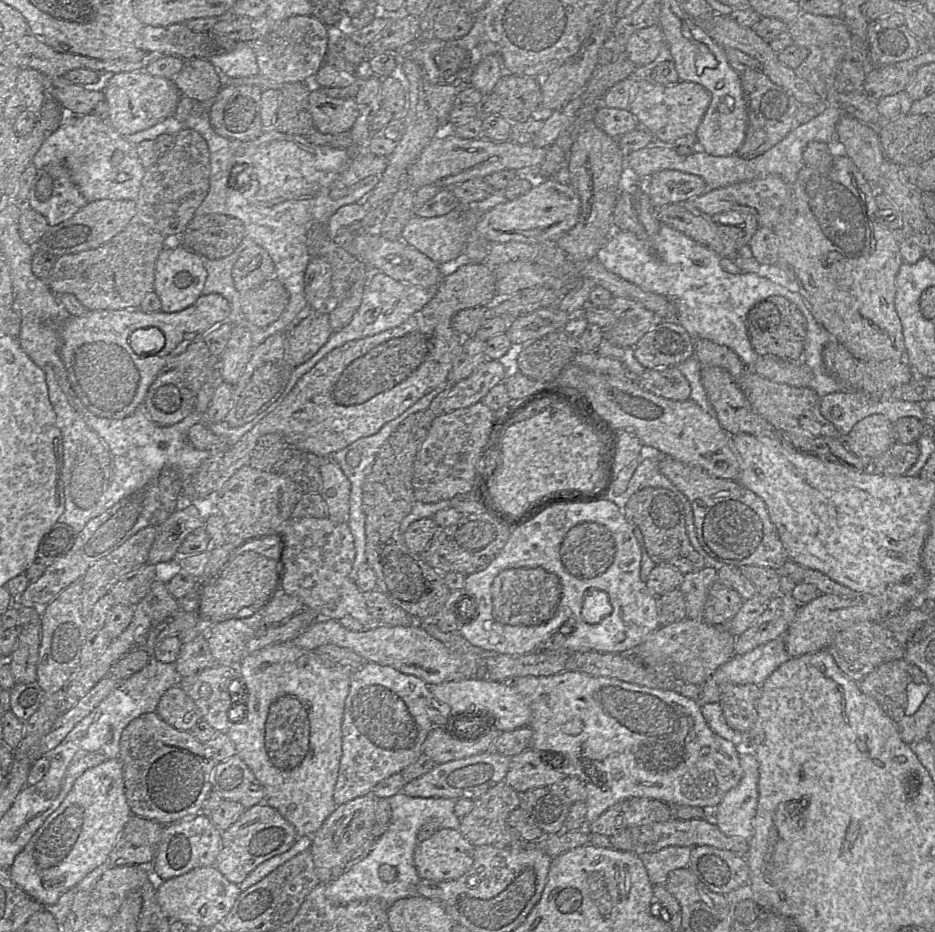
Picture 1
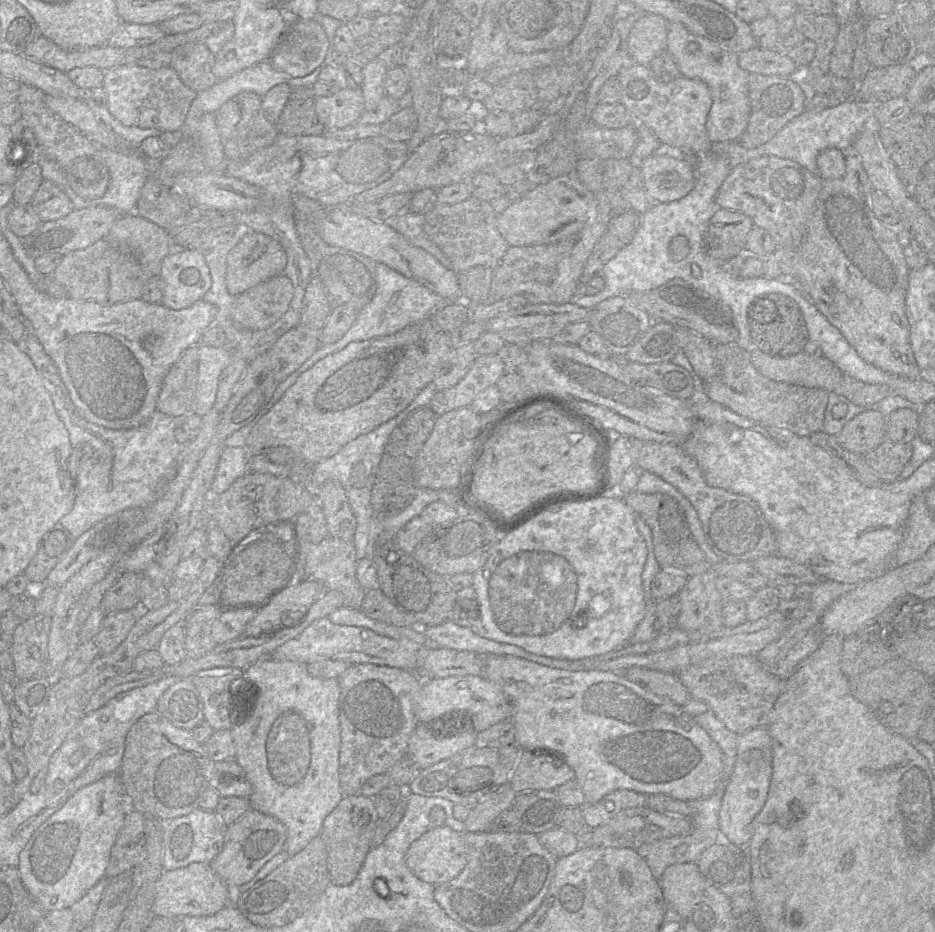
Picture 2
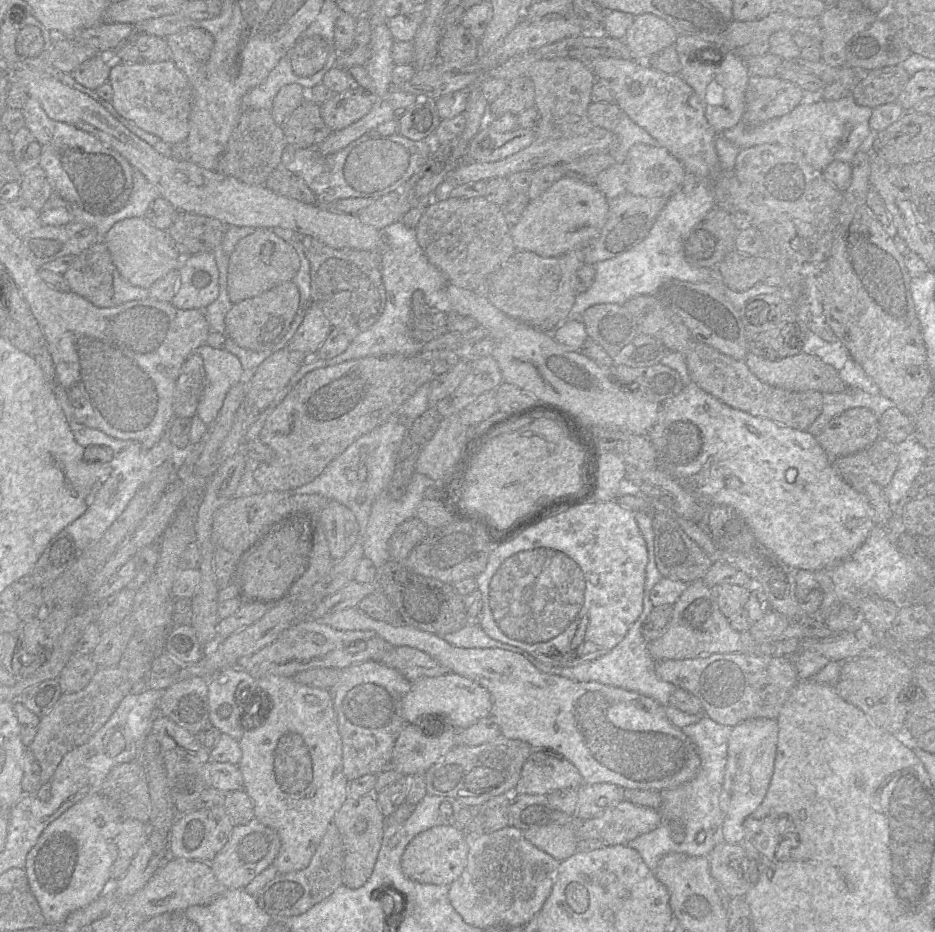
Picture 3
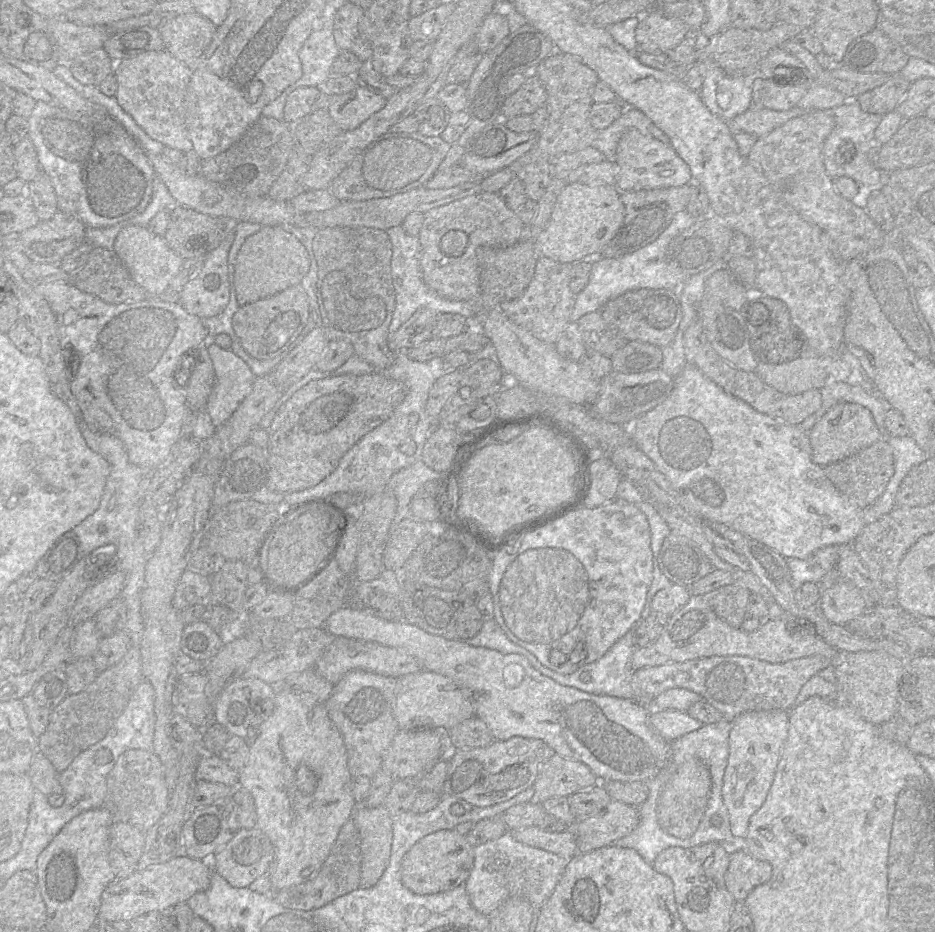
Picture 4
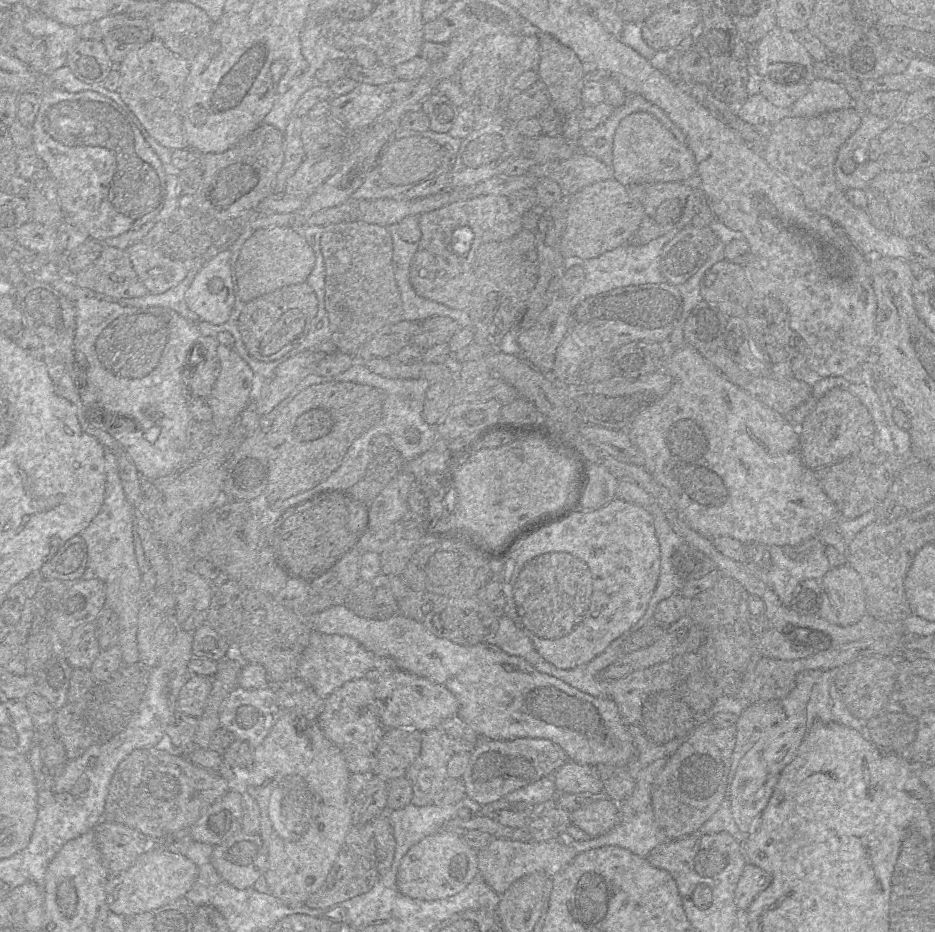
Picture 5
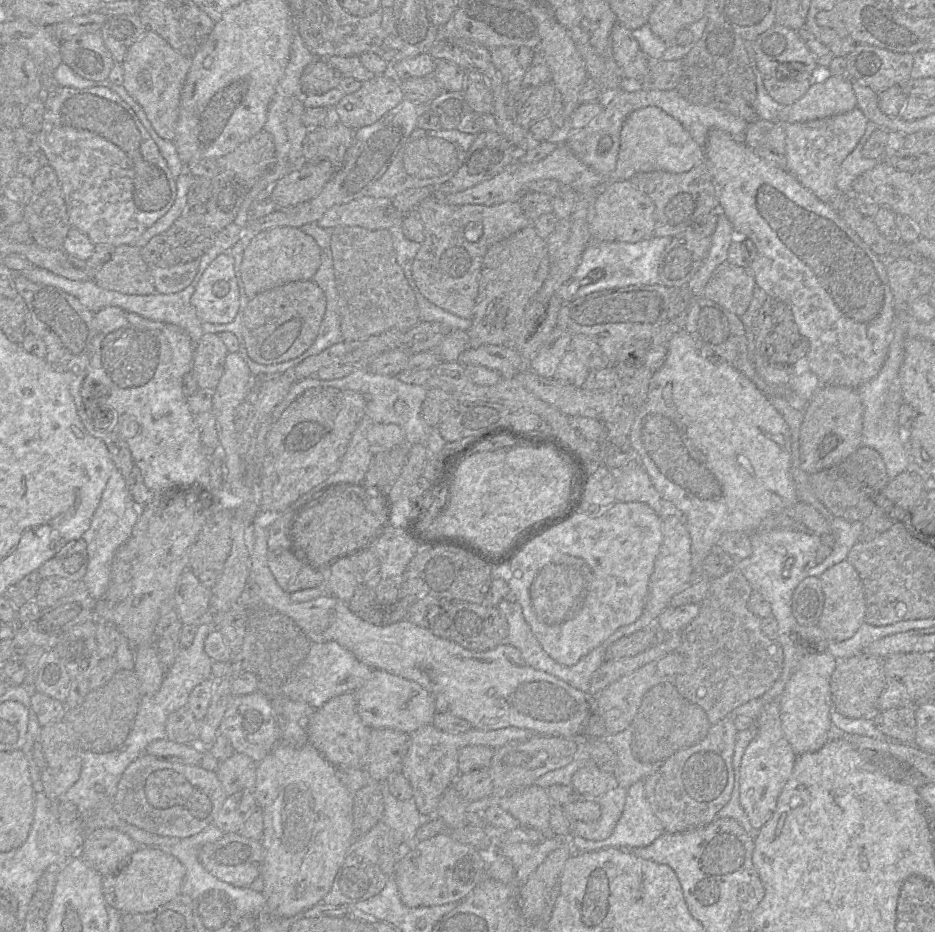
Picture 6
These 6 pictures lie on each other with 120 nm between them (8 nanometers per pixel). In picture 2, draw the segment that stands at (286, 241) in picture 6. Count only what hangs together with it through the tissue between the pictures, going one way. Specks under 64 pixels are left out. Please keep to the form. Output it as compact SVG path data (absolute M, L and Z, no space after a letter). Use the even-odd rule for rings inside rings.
M250 231L228 253L226 262L226 287L232 296L281 275L287 264L287 255L281 244L259 232Z

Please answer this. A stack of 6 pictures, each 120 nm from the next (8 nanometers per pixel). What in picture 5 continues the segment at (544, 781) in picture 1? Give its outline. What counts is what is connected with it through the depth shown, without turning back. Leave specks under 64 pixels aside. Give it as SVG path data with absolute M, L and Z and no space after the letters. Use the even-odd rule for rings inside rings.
M567 761L554 772L554 778L557 793L604 796L595 766Z

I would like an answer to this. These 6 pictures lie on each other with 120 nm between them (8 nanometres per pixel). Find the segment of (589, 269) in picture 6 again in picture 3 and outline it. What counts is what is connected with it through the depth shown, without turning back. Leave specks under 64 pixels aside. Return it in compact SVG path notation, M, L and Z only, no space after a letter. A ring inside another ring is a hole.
M711 179L702 180L690 193L676 191L669 196L649 235L635 248L614 258L600 261L594 266L596 271L592 286L575 297L567 320L581 320L582 313L597 304L624 305L630 299L642 295L655 295L659 287L670 279L692 283L716 284L720 287L737 311L741 311L747 300L760 294L782 295L779 286L757 283L745 291L734 291L727 287L717 268L699 268L689 265L682 258L681 241L714 208L716 208L715 183Z

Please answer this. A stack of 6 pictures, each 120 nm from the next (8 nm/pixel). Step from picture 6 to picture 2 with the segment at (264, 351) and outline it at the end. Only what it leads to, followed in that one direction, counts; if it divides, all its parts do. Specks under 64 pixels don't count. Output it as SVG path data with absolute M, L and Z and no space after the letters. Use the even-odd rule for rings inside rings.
M278 275L234 296L232 318L241 327L263 330L284 315L292 298L290 279Z

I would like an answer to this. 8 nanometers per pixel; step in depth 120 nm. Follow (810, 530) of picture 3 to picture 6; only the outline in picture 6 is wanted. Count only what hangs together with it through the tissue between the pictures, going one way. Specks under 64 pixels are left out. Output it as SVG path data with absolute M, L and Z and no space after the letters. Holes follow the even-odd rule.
M684 329L670 340L665 361L650 381L647 399L631 429L630 442L661 498L683 515L691 537L694 581L708 578L703 574L702 562L717 549L722 534L751 534L771 512L798 501L791 474L788 424L751 380Z

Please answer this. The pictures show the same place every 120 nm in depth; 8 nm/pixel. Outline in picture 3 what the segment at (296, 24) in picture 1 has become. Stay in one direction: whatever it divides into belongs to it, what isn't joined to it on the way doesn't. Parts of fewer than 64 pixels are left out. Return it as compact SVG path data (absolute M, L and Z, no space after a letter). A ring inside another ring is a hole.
M320 36L304 38L292 48L292 71L299 77L309 77L323 67L327 55L326 43Z

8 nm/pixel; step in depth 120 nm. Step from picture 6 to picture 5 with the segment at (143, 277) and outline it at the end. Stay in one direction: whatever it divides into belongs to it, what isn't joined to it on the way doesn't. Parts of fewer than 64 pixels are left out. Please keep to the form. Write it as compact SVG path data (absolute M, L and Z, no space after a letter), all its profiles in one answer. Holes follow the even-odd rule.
M104 245L100 256L90 266L70 278L82 288L114 300L149 294L126 250L112 246Z

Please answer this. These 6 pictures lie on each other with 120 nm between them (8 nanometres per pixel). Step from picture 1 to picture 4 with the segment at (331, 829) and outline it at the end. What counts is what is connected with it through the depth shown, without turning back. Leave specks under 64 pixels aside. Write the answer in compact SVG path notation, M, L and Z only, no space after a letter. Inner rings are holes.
M357 803L351 820L361 839L360 888L369 888L379 881L389 864L393 820L384 806L369 808Z

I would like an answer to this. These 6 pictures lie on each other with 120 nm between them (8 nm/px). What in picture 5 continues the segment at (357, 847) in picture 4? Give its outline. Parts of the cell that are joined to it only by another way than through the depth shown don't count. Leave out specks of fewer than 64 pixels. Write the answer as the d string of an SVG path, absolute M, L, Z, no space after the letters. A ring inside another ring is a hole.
M370 822L352 825L325 882L304 904L312 909L331 907L370 891L379 879L373 827Z

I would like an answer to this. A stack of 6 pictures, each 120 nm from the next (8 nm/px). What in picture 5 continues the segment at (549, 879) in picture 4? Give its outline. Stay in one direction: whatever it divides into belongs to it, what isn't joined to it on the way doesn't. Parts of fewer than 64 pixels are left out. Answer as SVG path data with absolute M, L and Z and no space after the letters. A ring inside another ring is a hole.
M565 837L546 842L521 842L494 838L485 848L478 851L478 869L484 881L498 895L502 895L514 882L534 873L543 872L553 878L573 861L577 853Z

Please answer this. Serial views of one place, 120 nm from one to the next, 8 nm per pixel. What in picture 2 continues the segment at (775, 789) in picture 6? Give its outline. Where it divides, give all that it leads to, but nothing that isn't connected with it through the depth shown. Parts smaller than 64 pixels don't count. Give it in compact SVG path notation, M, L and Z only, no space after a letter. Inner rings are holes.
M756 727L737 737L737 753L733 772L726 785L720 812L721 837L739 847L748 847L753 829L752 821L763 808L772 775L772 739L766 727Z

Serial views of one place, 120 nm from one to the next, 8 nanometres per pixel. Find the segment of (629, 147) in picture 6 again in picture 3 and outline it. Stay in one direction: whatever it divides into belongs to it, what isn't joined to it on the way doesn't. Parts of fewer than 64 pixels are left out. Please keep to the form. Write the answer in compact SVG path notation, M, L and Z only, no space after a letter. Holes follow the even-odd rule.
M633 145L627 155L626 191L634 196L671 196L684 181L684 166L663 147Z

